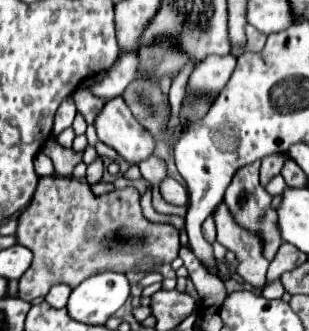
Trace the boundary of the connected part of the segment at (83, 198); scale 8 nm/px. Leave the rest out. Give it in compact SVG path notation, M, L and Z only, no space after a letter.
M42 176L38 182L38 190L28 204L28 208L20 216L20 226L16 230L18 244L30 248L34 252L32 266L20 278L20 298L32 302L38 296L46 296L54 284L68 284L76 288L84 278L92 274L100 274L106 270L114 272L152 272L162 264L170 264L178 256L180 236L172 224L150 222L142 214L140 192L134 186L126 186L122 190L114 190L106 196L94 196L88 182L80 182L76 178L60 178L60 176Z

